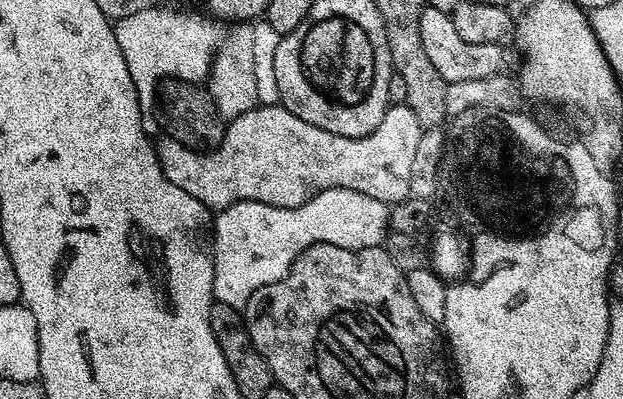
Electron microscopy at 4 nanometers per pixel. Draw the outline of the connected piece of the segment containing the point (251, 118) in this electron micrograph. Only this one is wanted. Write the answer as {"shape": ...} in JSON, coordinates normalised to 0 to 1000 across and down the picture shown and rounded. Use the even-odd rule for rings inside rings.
{"shape":[[[652,258],[628,261],[620,273],[610,316],[578,346],[559,346],[514,326],[514,316],[501,316],[461,271],[440,261],[406,271],[398,276],[398,286],[385,286],[385,296],[368,303],[355,356],[345,371],[313,376],[297,371],[281,351],[262,346],[260,353],[252,353],[250,378],[260,434],[270,456],[289,466],[289,476],[302,476],[308,496],[337,526],[355,526],[374,511],[388,516],[396,506],[429,511],[440,524],[480,521],[507,486],[535,471],[571,476],[578,486],[591,486],[591,496],[604,496],[631,516],[658,491],[661,404],[679,328],[674,306],[668,306],[668,286],[661,286]]]}

